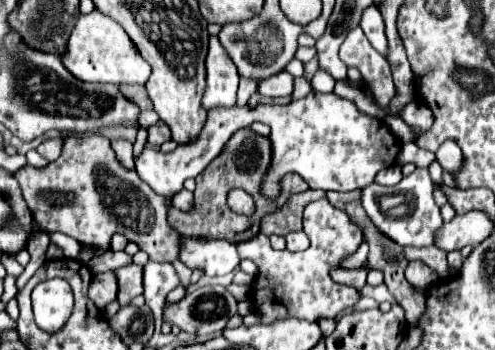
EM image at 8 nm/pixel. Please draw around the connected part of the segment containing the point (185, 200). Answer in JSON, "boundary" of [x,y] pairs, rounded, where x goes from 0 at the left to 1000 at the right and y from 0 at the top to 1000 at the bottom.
{"boundary":[[[362,543],[358,554],[349,554],[345,583],[362,600],[382,600],[382,589],[390,589],[390,554],[382,543]]]}

